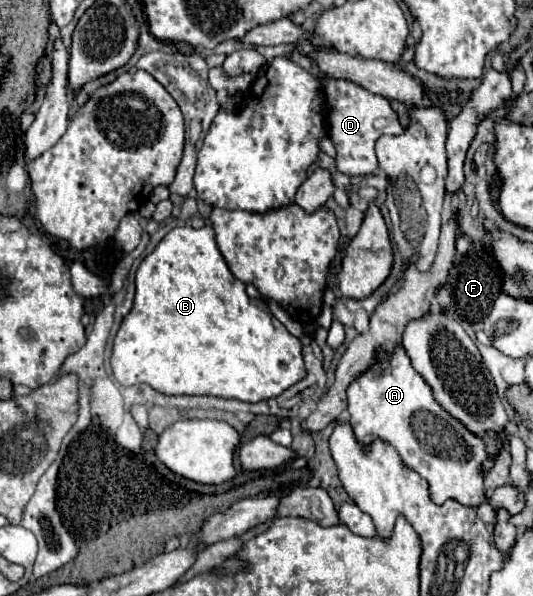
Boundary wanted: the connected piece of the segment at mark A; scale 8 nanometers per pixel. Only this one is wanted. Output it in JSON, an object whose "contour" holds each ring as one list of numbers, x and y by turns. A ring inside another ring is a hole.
{"contour":[[396,347,390,353,378,353,376,363,372,363,364,373,360,373,348,387,348,413,350,413,350,425,354,427,356,439,362,445,368,445,374,439,388,441,402,457,402,461,414,469,418,475,422,475,428,481,430,499,436,505,442,505,448,499,454,499,462,505,480,505,486,499,486,491,496,489,504,483,508,483,508,467,510,467,510,453,500,451,496,457,496,465,492,471,482,475,482,459,486,459,484,443,476,435,470,435,458,419,448,415,432,397,430,387,426,381,414,371,410,365,410,359,406,355,404,347]]}

